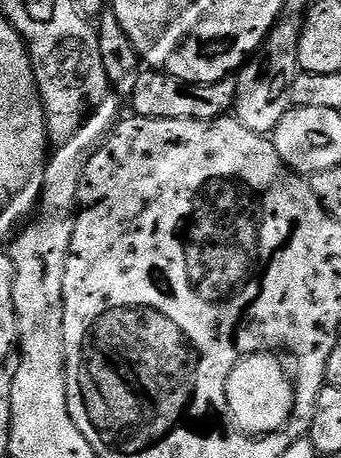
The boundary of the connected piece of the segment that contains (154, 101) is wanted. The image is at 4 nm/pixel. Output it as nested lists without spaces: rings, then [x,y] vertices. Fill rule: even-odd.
[[[143,70],[129,97],[129,103],[134,115],[154,120],[218,120],[234,109],[236,94],[237,79],[234,75],[212,84],[190,84],[164,72]]]

